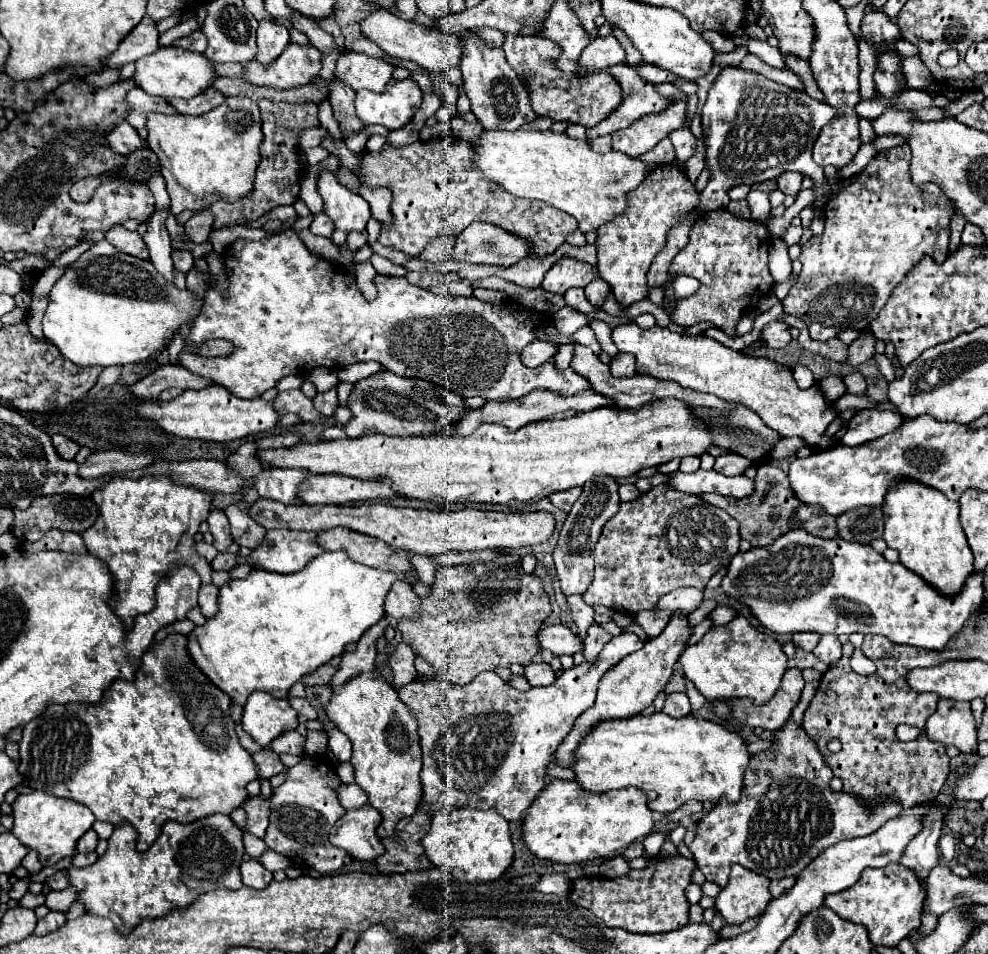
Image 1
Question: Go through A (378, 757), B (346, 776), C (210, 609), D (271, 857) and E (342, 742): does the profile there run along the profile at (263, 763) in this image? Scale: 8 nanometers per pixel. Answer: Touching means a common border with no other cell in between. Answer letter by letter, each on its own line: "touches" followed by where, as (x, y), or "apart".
A: apart
B: apart
C: apart
D: apart
E: apart

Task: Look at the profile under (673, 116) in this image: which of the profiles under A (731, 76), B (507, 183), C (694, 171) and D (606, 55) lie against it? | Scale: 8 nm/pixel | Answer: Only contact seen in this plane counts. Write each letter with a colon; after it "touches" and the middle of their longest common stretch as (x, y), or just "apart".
A: apart
B: touches (624, 153)
C: apart
D: apart

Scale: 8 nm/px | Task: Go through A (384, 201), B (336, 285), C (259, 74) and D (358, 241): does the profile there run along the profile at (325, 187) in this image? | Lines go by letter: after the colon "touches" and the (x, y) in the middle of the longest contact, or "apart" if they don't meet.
A: touches (367, 203)
B: apart
C: apart
D: touches (355, 232)

